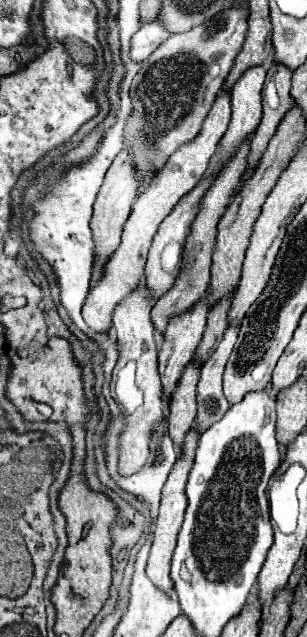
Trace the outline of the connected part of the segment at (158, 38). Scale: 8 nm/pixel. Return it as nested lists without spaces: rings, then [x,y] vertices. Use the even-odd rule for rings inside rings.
[[[154,19],[150,23],[142,23],[142,27],[134,33],[132,37],[132,59],[144,61],[148,59],[166,39],[168,39],[168,29],[160,23],[160,19]]]

